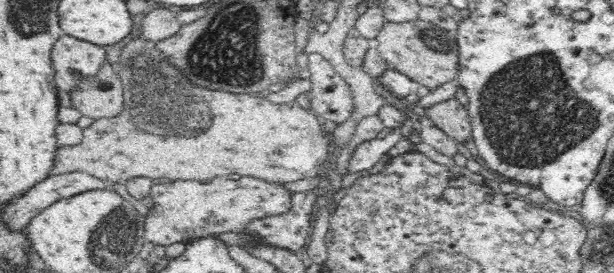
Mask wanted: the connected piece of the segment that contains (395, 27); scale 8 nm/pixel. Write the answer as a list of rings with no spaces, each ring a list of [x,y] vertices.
[[[421,20],[411,22],[385,22],[381,32],[377,34],[374,44],[376,52],[387,62],[390,68],[398,70],[401,74],[408,76],[416,84],[416,87],[423,92],[435,90],[437,86],[451,83],[456,79],[459,70],[459,57],[455,52],[443,54],[443,52],[433,52],[427,50],[425,54],[411,54],[417,52],[419,48],[423,50],[423,40],[421,32],[437,32],[437,28],[430,22]]]

